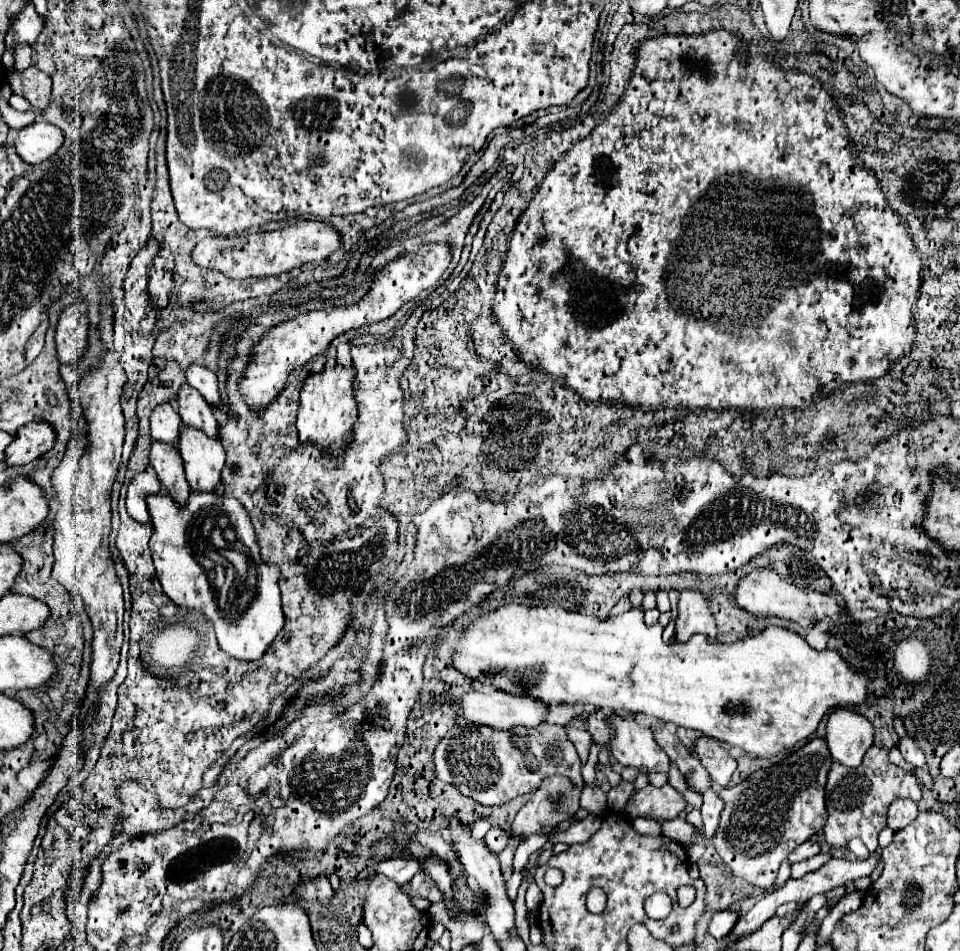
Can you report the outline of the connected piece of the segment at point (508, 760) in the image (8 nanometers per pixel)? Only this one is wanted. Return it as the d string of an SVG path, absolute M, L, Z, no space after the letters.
M546 721L538 727L512 727L510 731L484 725L458 725L434 749L436 777L482 805L502 805L518 795L534 793L538 783L550 775L566 775L582 789L580 767L582 761L566 737L564 727Z

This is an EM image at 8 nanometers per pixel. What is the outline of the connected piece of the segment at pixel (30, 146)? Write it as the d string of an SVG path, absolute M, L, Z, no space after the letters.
M34 121L28 127L22 127L14 139L16 153L26 163L42 163L52 157L62 145L62 131L46 121Z

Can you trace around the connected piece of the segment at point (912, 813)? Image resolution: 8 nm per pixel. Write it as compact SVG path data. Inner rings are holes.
M894 799L888 811L888 827L892 831L904 829L908 823L912 823L918 817L918 807L910 799Z

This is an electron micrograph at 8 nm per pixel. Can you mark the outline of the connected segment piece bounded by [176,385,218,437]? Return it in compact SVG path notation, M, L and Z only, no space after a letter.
M182 385L178 389L176 403L178 415L184 423L190 423L192 427L206 431L206 435L210 437L218 437L218 423L212 415L212 407L202 399L202 395L198 395L198 391L194 391L194 387Z

